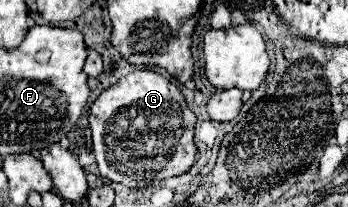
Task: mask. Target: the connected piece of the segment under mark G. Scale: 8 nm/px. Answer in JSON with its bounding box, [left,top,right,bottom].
[88,70,198,188]

